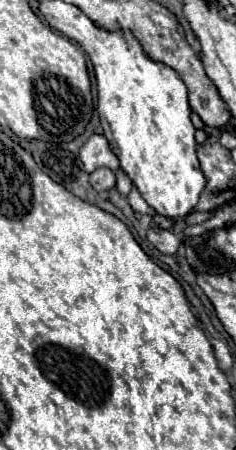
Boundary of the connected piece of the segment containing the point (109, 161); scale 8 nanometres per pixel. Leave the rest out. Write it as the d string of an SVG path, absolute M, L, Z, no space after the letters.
M91 136L83 148L81 148L81 162L85 166L85 172L95 172L97 168L109 168L113 172L119 170L119 160L117 156L111 152L109 142L105 140L105 136Z

